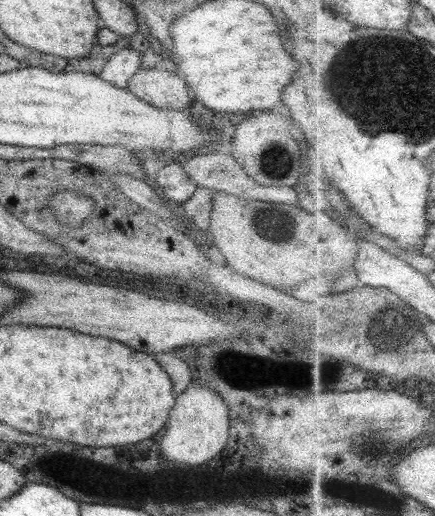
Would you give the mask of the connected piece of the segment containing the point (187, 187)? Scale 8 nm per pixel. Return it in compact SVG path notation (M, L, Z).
M171 163L156 174L155 180L165 200L183 204L196 192L198 184L184 171L181 163Z

